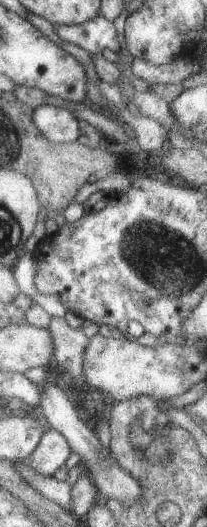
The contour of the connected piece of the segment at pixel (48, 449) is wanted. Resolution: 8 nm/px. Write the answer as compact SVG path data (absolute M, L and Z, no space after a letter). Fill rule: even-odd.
M51 427L42 436L38 449L29 457L29 465L40 475L52 477L58 468L63 468L72 453L66 436Z

